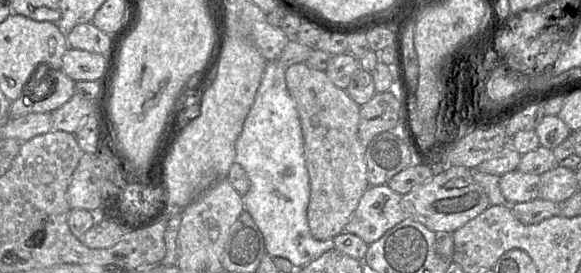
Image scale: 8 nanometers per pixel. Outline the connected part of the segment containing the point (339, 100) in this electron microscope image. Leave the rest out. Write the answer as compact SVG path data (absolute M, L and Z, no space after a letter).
M298 63L290 66L285 72L285 81L288 91L295 101L296 108L300 117L302 133L304 138L304 156L305 163L310 179L310 199L307 208L307 219L312 236L318 240L333 239L336 235L344 231L346 224L349 222L352 214L358 206L358 203L364 192L370 187L367 179L367 165L365 161L366 146L363 145L359 138L359 115L360 106L349 96L346 90L336 87L328 78L324 71L318 71L309 68L304 63Z

